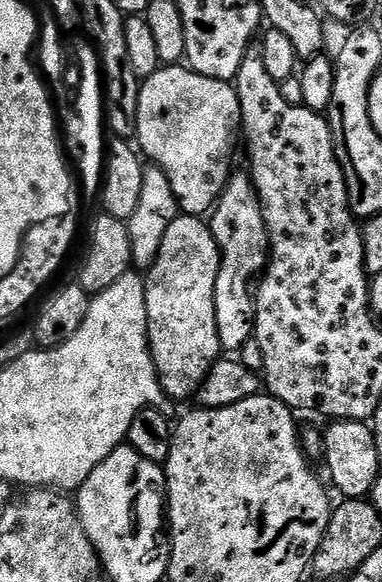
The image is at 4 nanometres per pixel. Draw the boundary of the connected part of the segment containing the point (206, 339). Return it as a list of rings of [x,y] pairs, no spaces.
[[[180,213],[161,241],[157,261],[146,272],[147,336],[168,400],[192,398],[221,357],[215,312],[220,254],[210,226],[198,215]]]

